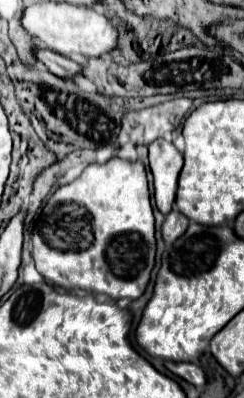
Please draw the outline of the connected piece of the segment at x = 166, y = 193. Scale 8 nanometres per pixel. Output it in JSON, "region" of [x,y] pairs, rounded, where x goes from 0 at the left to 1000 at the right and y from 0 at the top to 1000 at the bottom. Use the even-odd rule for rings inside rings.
{"region":[[[643,349],[611,364],[611,420],[635,465],[635,515],[684,540],[717,505],[725,445],[750,420],[750,389],[676,349]]]}

